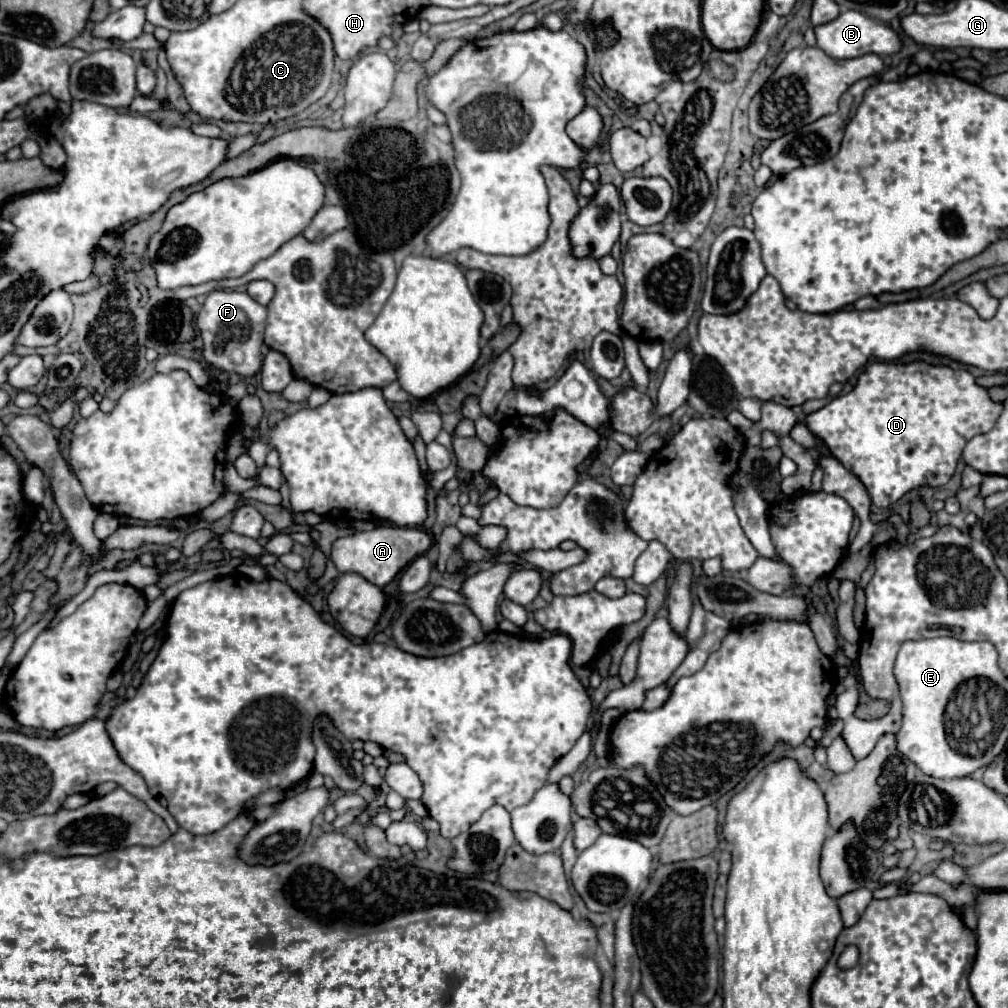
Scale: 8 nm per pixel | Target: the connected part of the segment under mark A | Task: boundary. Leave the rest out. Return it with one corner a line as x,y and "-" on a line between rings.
375,527
371,531
361,531
357,535
349,535
343,539
337,539
331,549
331,561
341,573
353,571
363,577
367,577
371,583
385,587
391,583
397,573
401,573
407,563
411,563
415,557
423,555
431,547
433,539
423,531
415,527

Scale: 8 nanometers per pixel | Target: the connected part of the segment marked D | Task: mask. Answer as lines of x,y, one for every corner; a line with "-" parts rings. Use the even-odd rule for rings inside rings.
871,363
857,377
853,391
833,397
831,403
807,415
807,429
821,439
831,455
845,465
869,491
875,507
889,507
905,493
919,487
943,487
963,455
967,441
995,427
1003,413
1003,401
993,401
985,387
975,385
975,377
967,369
951,369
947,365
913,363

